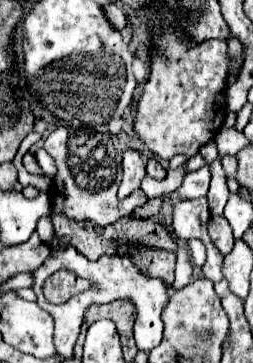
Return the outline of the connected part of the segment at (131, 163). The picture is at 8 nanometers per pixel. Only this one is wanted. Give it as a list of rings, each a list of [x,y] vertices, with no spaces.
[[[127,150],[123,154],[123,180],[119,186],[119,198],[127,198],[133,190],[139,188],[145,176],[145,160],[137,150]]]

